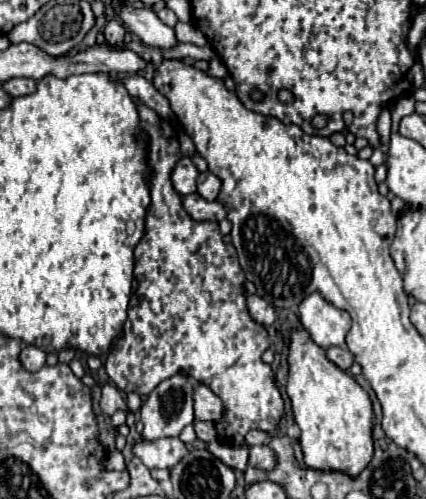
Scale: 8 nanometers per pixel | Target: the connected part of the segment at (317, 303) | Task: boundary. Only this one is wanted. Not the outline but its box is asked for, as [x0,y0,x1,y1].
[300,294,350,346]

